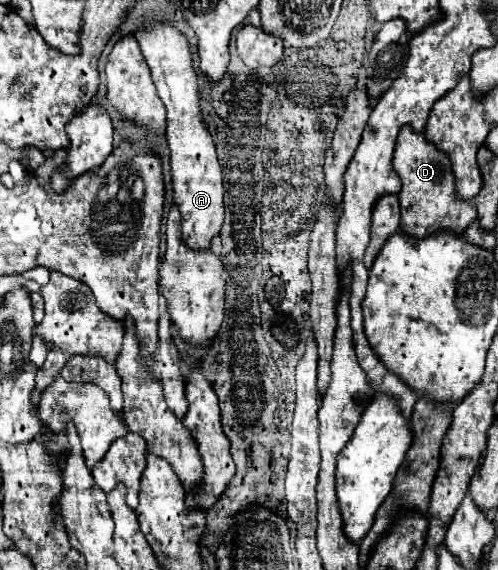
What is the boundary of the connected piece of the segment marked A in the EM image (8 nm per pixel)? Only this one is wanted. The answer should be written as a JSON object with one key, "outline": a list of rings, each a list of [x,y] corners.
{"outline":[[[150,19],[148,29],[134,33],[140,43],[140,51],[150,67],[152,81],[156,85],[158,97],[166,107],[168,121],[168,147],[170,147],[170,167],[172,167],[172,189],[174,203],[180,207],[182,215],[182,239],[190,249],[208,249],[212,237],[220,231],[224,223],[222,209],[222,167],[216,157],[214,139],[202,119],[198,73],[192,67],[192,53],[188,39],[170,23]]]}

